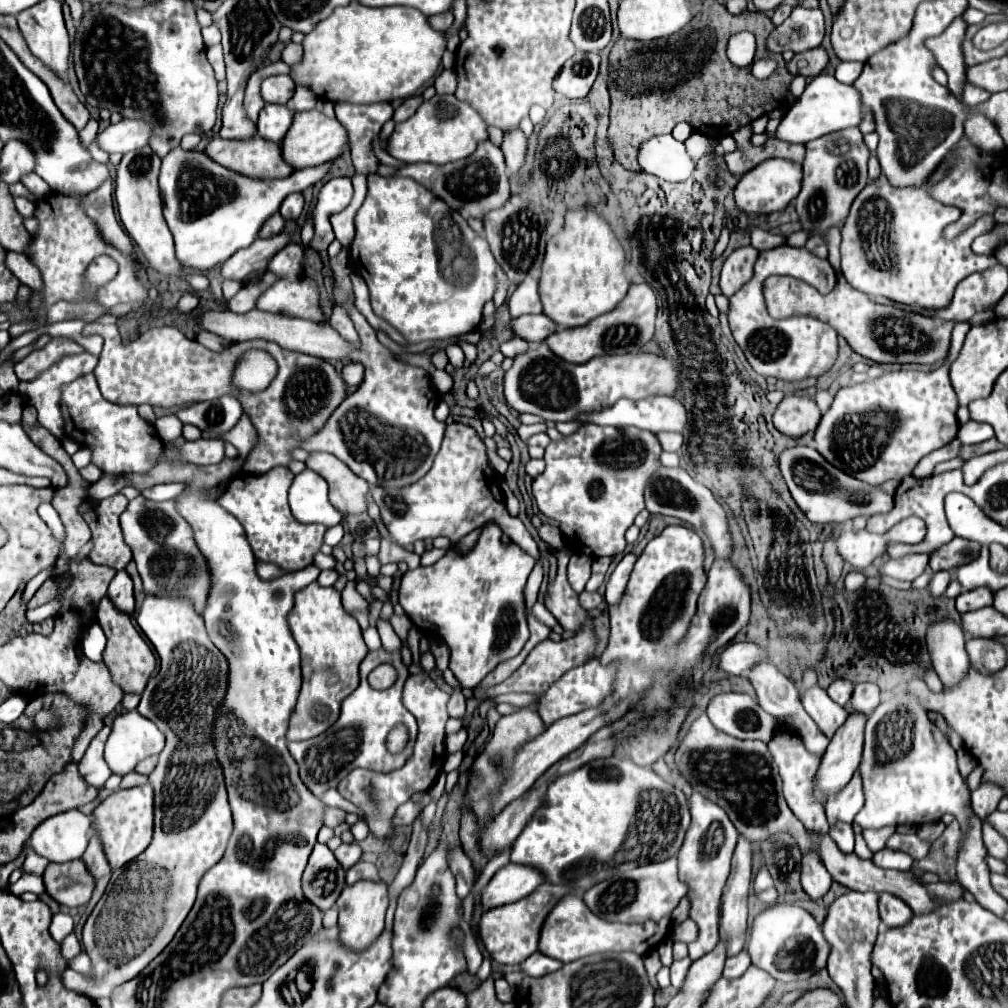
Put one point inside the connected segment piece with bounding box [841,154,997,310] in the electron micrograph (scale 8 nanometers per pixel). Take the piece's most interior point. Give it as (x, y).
(893, 246)

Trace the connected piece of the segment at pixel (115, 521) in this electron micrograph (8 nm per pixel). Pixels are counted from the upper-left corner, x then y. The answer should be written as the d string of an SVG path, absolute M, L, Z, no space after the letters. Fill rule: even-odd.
M115 494L99 502L85 500L81 504L79 512L93 534L93 548L89 552L93 564L107 564L115 570L123 570L131 562L131 548L123 542L119 528L119 516L127 508L127 502L123 494Z

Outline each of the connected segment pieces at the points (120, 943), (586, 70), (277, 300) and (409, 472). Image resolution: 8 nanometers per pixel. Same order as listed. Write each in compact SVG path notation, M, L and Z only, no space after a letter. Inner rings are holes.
M147 596L139 610L137 624L161 660L157 678L149 678L137 712L155 722L167 742L159 756L159 766L149 776L155 790L155 834L151 846L135 858L147 860L147 866L135 866L135 860L131 860L127 866L113 870L111 878L115 878L115 882L107 884L105 904L101 900L83 926L81 942L91 958L93 971L85 976L68 967L62 974L67 989L91 1000L107 998L115 986L133 980L173 940L195 902L201 876L221 860L233 832L223 770L211 740L213 716L225 696L227 660L209 640L203 618L187 598ZM129 902L143 904L129 912ZM153 912L161 912L161 918L151 920L149 914Z
M577 52L563 64L563 70L557 74L553 82L555 92L571 100L585 98L597 78L597 72L599 72L599 54Z
M289 244L279 254L275 254L275 258L269 262L269 268L271 268L271 272L275 272L279 276L279 280L269 290L265 290L261 294L261 298L257 302L257 308L265 310L265 312L281 312L281 314L289 314L289 316L299 316L299 318L309 318L309 320L323 322L327 318L319 310L317 284L303 276L301 258L303 258L303 248L299 244Z
M343 304L343 308L351 314L361 340L361 350L353 360L365 366L365 380L341 402L325 428L303 442L301 448L335 454L373 486L399 488L413 484L429 472L443 440L445 422L439 422L433 416L433 410L441 400L439 392L431 386L429 374L423 368L397 362L391 350L379 344L375 330L357 308L349 304Z

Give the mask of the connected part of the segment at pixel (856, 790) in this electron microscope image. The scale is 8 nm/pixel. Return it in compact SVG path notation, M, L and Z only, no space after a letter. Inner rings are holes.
M859 770L853 774L851 782L839 790L839 794L833 794L829 802L825 804L825 814L829 822L843 820L843 822L853 822L855 814L863 808L865 796L863 796L863 786L861 786L861 774Z

